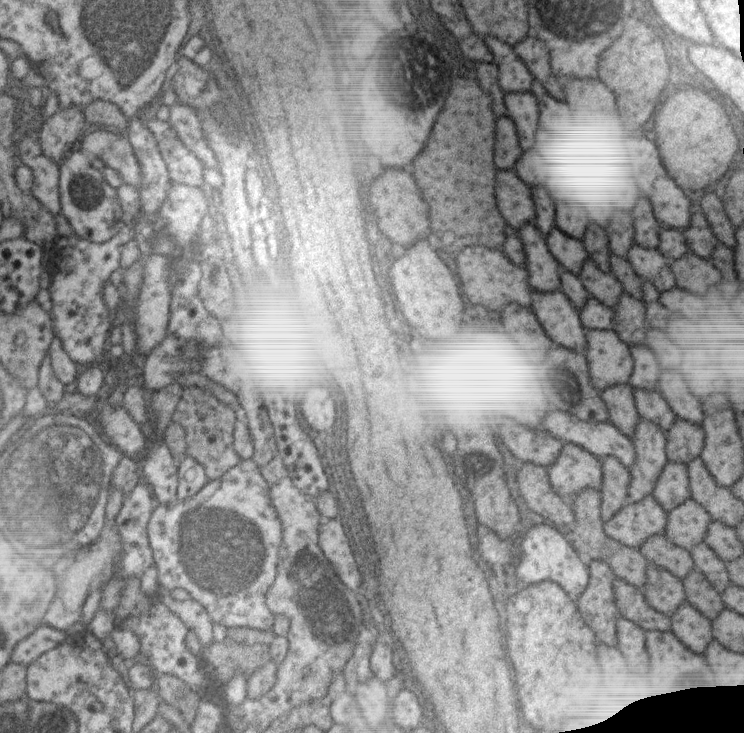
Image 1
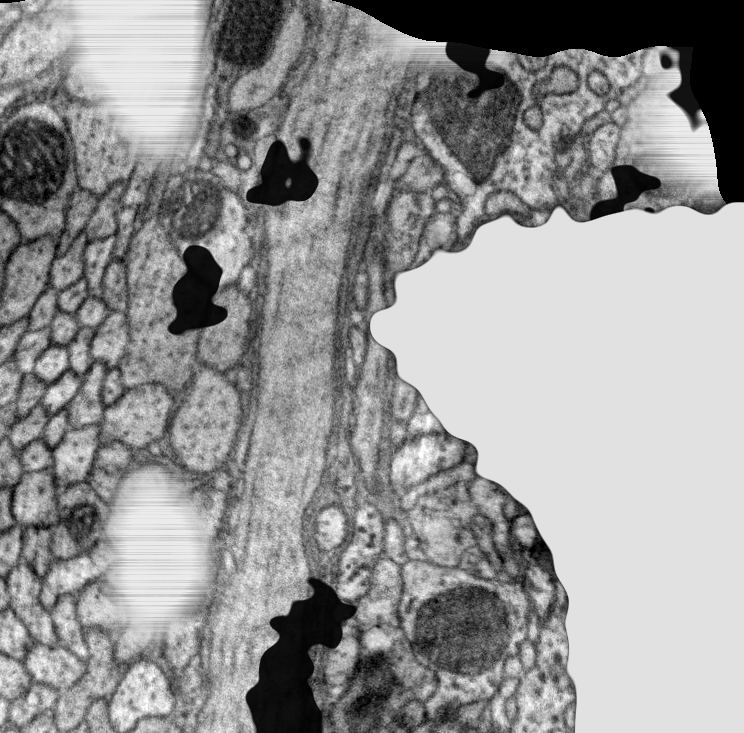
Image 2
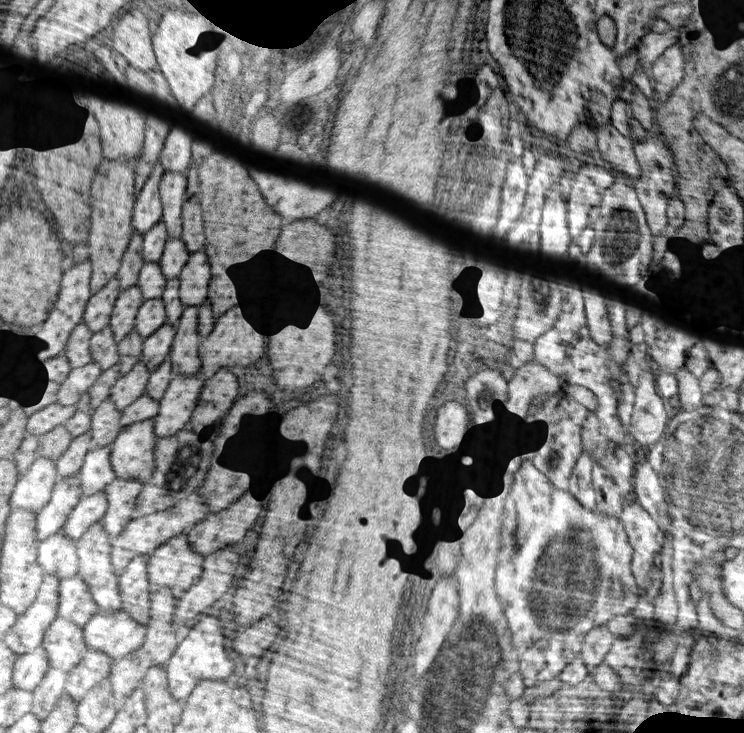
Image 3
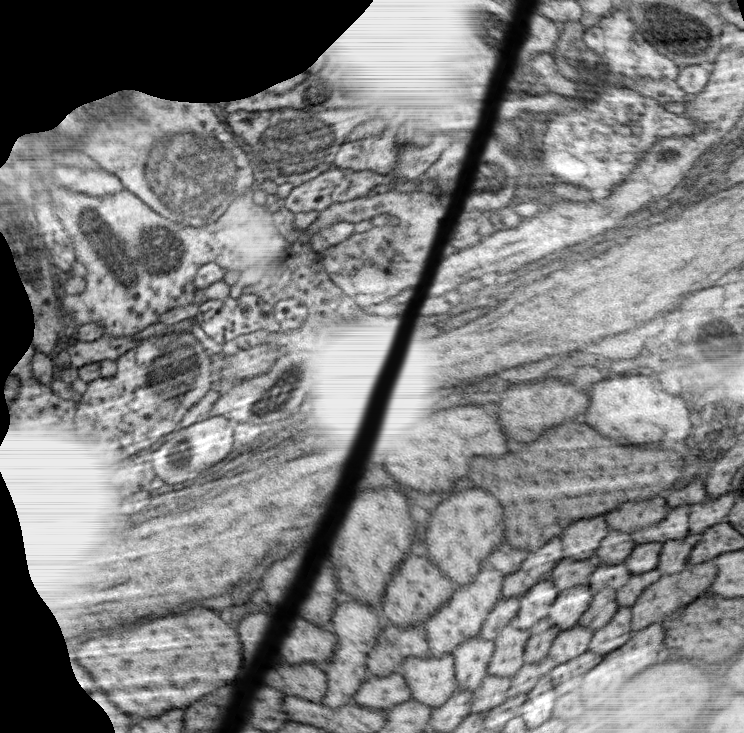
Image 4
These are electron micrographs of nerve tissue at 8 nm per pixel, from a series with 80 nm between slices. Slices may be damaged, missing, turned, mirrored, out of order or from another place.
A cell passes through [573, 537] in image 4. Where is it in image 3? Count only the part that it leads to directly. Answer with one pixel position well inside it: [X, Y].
[195, 282]

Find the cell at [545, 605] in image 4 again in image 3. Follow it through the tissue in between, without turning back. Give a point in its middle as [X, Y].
[155, 348]

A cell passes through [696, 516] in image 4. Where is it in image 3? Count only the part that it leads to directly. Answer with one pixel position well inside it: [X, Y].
[177, 152]

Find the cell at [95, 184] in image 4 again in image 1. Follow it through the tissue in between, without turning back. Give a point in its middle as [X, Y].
[42, 640]

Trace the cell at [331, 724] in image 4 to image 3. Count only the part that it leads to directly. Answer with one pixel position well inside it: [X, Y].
[93, 547]

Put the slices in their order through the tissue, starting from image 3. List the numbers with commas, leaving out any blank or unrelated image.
3, 1, 2, 4

